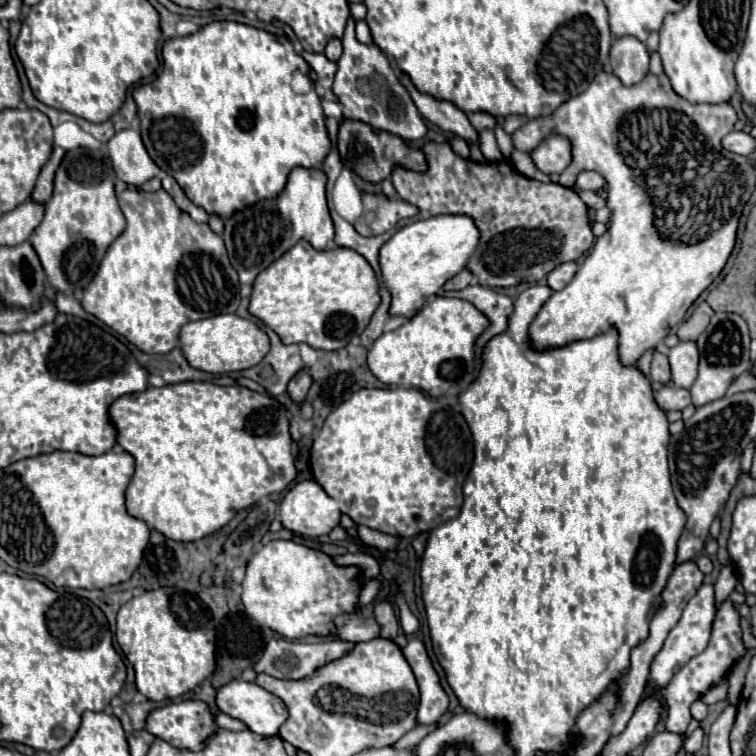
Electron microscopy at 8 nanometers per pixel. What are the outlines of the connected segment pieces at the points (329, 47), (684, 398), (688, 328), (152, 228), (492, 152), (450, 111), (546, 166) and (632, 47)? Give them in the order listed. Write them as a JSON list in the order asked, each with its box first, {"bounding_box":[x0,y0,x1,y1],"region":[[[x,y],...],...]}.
[{"bounding_box":[324,38,342,62],"region":[[[332,38],[332,40],[326,44],[326,50],[324,50],[324,54],[328,56],[328,60],[336,62],[336,60],[340,58],[340,52],[342,52],[342,42],[340,42],[338,38]]]},{"bounding_box":[656,386,692,412],"region":[[[662,386],[658,392],[656,392],[656,402],[660,404],[662,410],[670,412],[670,410],[684,410],[692,398],[690,398],[690,390],[686,388],[676,388],[676,386]]]},{"bounding_box":[676,302,714,340],"region":[[[700,302],[696,306],[696,310],[692,312],[692,316],[686,322],[680,324],[680,328],[676,332],[678,338],[680,340],[696,340],[704,332],[704,328],[706,328],[708,320],[712,318],[712,314],[714,314],[714,310],[706,302]]]},{"bounding_box":[82,188,238,354],"region":[[[126,188],[118,194],[118,204],[128,224],[124,232],[110,244],[94,280],[84,290],[82,306],[86,312],[94,314],[118,334],[126,336],[142,352],[166,354],[178,344],[178,332],[186,322],[228,314],[238,308],[238,274],[226,256],[222,236],[214,234],[208,224],[194,222],[190,214],[180,210],[170,198],[170,194],[162,188],[156,192]]]},{"bounding_box":[478,128,502,162],"region":[[[486,128],[486,130],[478,132],[478,146],[480,146],[480,150],[482,150],[486,160],[492,160],[492,162],[502,160],[502,154],[500,154],[500,150],[496,146],[496,138],[494,138],[492,130]]]},{"bounding_box":[400,72,476,142],"region":[[[404,72],[400,74],[400,82],[408,90],[408,94],[410,94],[412,102],[416,104],[418,112],[426,120],[430,120],[432,124],[440,126],[442,130],[458,134],[466,142],[476,142],[476,130],[474,130],[474,126],[470,124],[468,116],[456,104],[452,104],[448,100],[438,100],[438,98],[434,98],[430,94],[424,94],[424,92],[418,92],[416,86],[412,84],[410,76],[404,74]]]},{"bounding_box":[532,134,572,174],"region":[[[550,134],[542,144],[532,152],[532,160],[544,174],[560,174],[572,162],[572,144],[566,136]]]},{"bounding_box":[610,36,650,86],"region":[[[634,36],[616,38],[610,50],[610,64],[614,74],[622,80],[624,86],[638,84],[648,74],[650,52],[646,44],[642,44]]]}]

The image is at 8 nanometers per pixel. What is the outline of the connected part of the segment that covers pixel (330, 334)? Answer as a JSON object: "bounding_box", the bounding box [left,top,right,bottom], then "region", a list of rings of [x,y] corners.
{"bounding_box":[250,240,380,350],"region":[[[298,240],[294,248],[282,254],[276,262],[272,262],[254,282],[254,290],[250,296],[250,314],[270,326],[284,344],[300,344],[306,342],[318,350],[340,350],[354,336],[368,326],[374,310],[380,304],[378,280],[368,264],[368,260],[352,248],[334,248],[334,250],[314,250],[306,240]]]}

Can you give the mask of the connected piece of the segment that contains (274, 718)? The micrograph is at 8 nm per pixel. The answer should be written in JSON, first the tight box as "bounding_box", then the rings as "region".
{"bounding_box":[216,680,288,736],"region":[[[232,680],[232,682],[228,682],[226,686],[222,686],[218,690],[216,702],[218,702],[218,708],[224,714],[242,720],[252,732],[256,732],[260,736],[278,736],[280,726],[288,718],[286,704],[278,696],[274,696],[268,690],[260,688],[256,682],[246,682],[246,680]]]}

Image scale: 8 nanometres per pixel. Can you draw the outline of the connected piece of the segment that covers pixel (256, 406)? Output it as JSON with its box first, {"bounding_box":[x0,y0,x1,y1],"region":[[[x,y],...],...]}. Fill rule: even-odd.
{"bounding_box":[110,382,296,542],"region":[[[178,382],[178,384],[166,384],[162,388],[148,388],[144,392],[136,392],[136,394],[128,394],[118,398],[112,406],[110,406],[110,418],[118,430],[118,444],[130,452],[136,460],[136,472],[132,476],[132,482],[126,490],[126,508],[132,516],[144,520],[148,526],[152,526],[154,530],[162,532],[164,536],[178,540],[178,542],[194,542],[200,540],[208,534],[218,532],[224,524],[228,524],[238,510],[250,508],[252,504],[256,504],[260,498],[268,496],[268,494],[276,494],[286,490],[294,478],[296,478],[296,468],[294,468],[294,440],[290,436],[290,418],[288,418],[288,410],[270,394],[266,392],[252,392],[244,386],[216,386],[212,382]]]}

